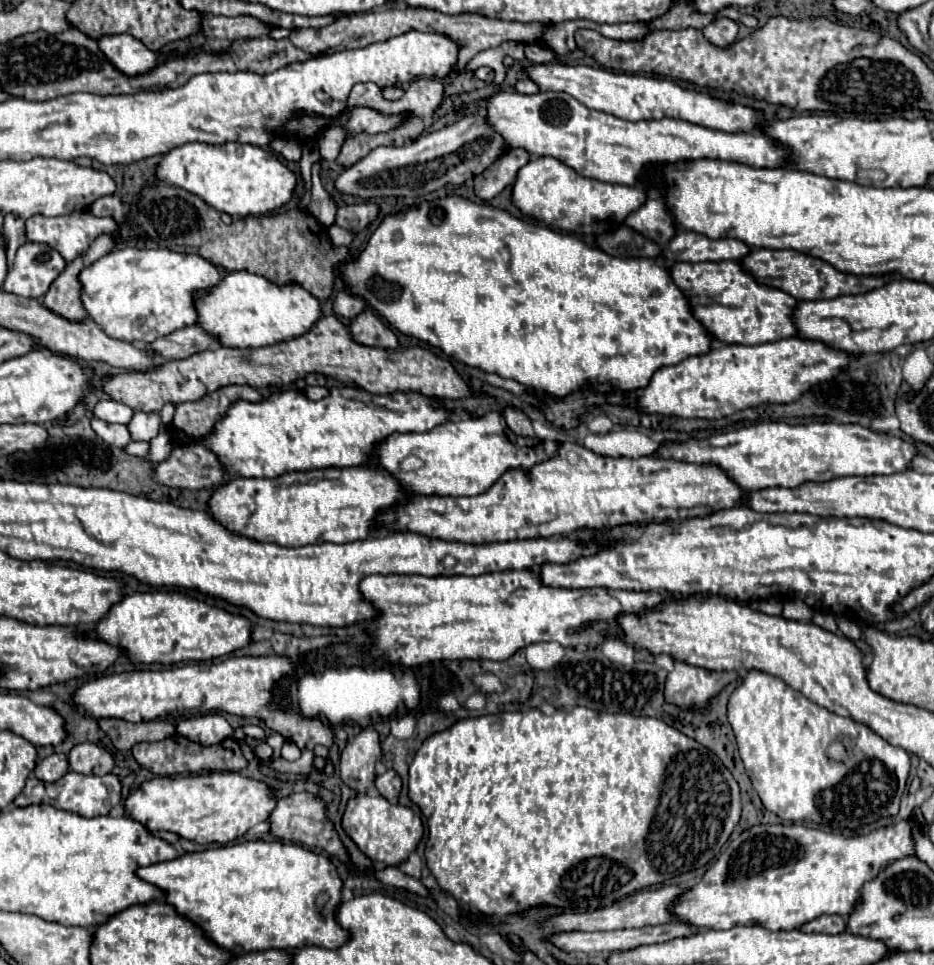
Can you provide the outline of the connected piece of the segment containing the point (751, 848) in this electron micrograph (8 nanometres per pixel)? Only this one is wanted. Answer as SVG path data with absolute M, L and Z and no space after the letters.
M907 820L855 838L799 824L761 824L735 838L703 878L687 888L683 898L671 906L671 914L675 914L677 922L687 922L695 928L729 930L733 926L763 926L767 930L795 930L821 914L851 914L853 906L859 902L861 884L873 880L887 864L913 854L911 828Z

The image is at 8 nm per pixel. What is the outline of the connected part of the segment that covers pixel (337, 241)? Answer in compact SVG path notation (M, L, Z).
M329 226L327 234L335 246L349 246L353 240L353 234L345 228L339 228L339 226Z

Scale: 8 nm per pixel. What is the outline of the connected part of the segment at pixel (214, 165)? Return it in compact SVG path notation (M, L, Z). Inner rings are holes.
M191 142L177 146L155 166L155 180L185 188L217 212L225 212L229 216L265 214L287 204L295 188L295 174L281 164L271 150L241 142L225 142L219 146Z

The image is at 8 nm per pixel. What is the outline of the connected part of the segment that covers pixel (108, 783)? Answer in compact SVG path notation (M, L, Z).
M73 770L63 774L63 778L55 782L41 782L35 776L29 776L21 794L13 800L13 806L29 806L29 804L51 804L61 810L71 810L85 818L95 818L111 812L111 806L121 802L121 784L115 774L105 776L83 776Z

